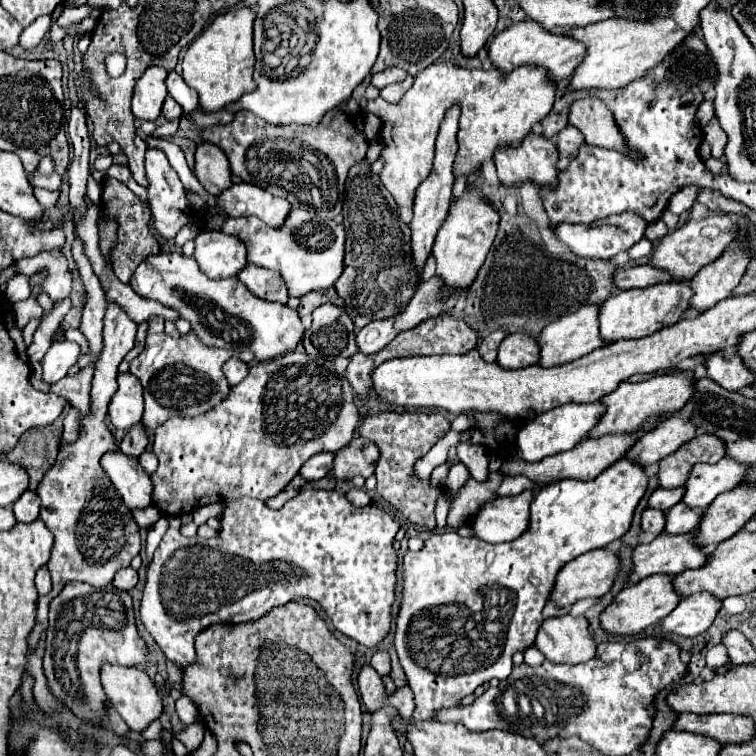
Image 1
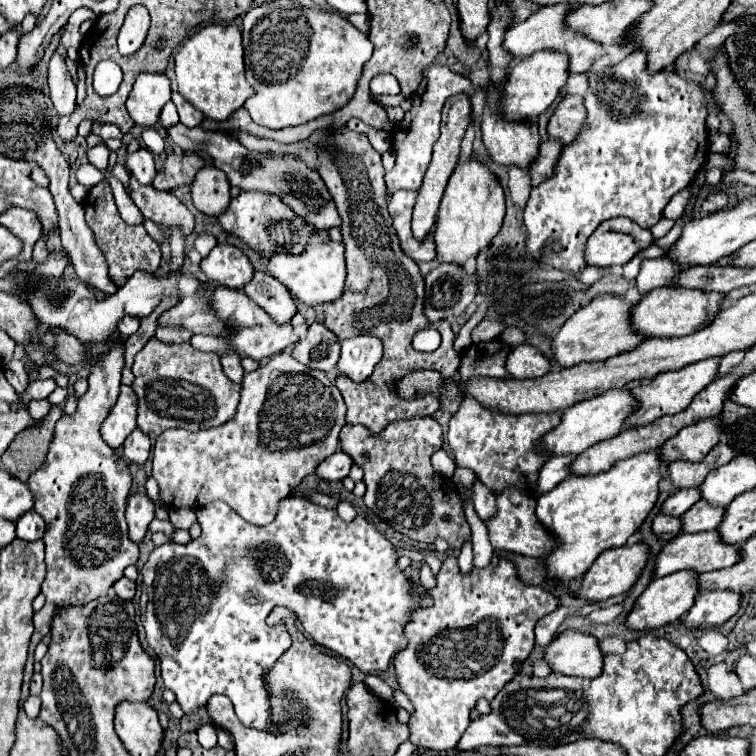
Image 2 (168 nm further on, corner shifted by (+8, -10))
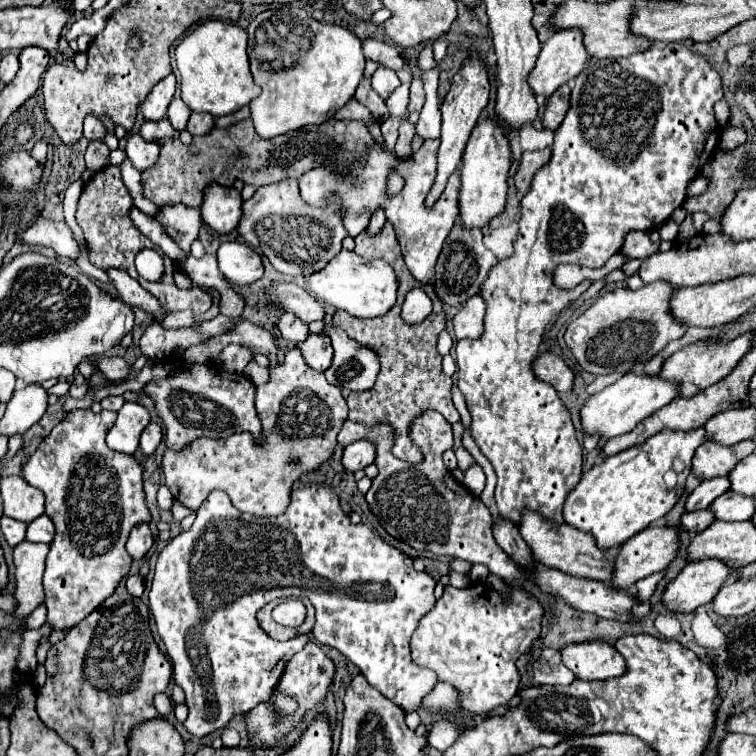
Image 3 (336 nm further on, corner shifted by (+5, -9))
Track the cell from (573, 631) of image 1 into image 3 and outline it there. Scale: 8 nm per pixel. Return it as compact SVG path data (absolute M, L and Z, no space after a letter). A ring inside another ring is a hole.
M605 641L569 643L561 649L561 657L577 679L595 681L625 673L625 661L619 651Z

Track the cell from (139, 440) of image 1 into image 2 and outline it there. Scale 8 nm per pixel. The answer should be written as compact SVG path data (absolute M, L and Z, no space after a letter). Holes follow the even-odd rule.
M136 428L124 442L122 450L124 450L124 456L134 462L134 464L144 464L150 456L150 448L152 448L152 442L150 442L150 436L144 434L140 428Z

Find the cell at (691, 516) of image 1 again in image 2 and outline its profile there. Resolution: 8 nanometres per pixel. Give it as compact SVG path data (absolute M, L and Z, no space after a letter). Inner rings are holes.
M700 500L682 516L682 522L684 522L682 530L690 532L690 534L714 530L720 526L724 512L726 512L724 506L712 506L712 504L706 504L704 500Z

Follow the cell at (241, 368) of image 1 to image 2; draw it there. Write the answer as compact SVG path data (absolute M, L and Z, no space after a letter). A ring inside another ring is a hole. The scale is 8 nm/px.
M234 352L222 354L222 356L220 356L220 364L222 364L224 374L226 374L226 376L228 376L232 382L242 382L244 370L242 370L240 356L238 356L238 354L234 354Z

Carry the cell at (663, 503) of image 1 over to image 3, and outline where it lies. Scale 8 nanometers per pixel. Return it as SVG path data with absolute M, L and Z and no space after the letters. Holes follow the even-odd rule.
M715 477L715 479L705 479L693 493L689 493L685 501L685 511L697 511L697 509L707 509L713 499L717 499L721 493L729 489L729 481L725 477Z

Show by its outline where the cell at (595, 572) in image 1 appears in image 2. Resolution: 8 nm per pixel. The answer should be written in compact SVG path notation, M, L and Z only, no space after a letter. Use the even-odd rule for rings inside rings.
M642 540L636 542L636 544L630 544L630 546L620 546L620 548L604 550L594 560L590 570L584 574L582 586L578 588L578 592L576 592L578 596L576 598L584 600L584 602L602 602L602 600L608 600L612 596L628 592L636 584L636 580L640 578L642 570L646 568L648 556L650 556L650 546L646 542L642 542Z

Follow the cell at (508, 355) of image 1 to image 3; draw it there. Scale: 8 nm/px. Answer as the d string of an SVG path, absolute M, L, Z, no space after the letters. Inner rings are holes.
M549 351L539 353L537 359L533 359L531 371L537 379L549 383L551 387L555 387L561 393L567 393L573 385L573 371L555 353L549 353Z

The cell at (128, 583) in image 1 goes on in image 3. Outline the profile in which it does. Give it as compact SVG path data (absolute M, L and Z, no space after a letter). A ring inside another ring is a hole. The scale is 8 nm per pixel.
M131 575L131 577L127 577L127 581L125 581L125 587L127 587L127 591L129 591L129 595L133 595L133 597L141 597L143 595L143 579L139 577L139 575Z

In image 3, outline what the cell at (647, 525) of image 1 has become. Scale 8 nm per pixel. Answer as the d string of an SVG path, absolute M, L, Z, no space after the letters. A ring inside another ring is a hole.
M707 509L681 515L681 529L691 535L697 531L703 531L705 527L709 527L709 523L713 523L713 513Z

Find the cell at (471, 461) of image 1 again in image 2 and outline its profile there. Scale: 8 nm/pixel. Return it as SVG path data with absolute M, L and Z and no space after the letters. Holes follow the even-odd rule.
M476 480L476 484L472 486L472 490L474 490L472 500L474 500L476 514L480 516L482 522L490 520L490 518L496 514L496 500L494 500L494 494L492 494L482 482L478 482L478 480Z

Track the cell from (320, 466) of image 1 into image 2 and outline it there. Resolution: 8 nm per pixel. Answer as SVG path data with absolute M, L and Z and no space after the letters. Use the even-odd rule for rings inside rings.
M334 452L332 456L328 456L318 468L316 474L322 480L344 480L350 474L354 460L350 460L350 456L346 456L346 452Z

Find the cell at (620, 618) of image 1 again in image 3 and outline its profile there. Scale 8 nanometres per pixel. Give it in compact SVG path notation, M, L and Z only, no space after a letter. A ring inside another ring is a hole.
M719 559L687 563L679 575L665 587L661 603L673 613L693 613L699 605L711 603L731 571Z

